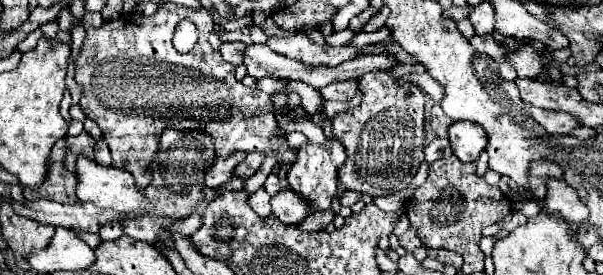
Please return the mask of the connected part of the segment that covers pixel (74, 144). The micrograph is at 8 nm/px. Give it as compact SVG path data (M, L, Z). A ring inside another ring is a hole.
M81 132L79 136L69 136L69 138L67 138L67 162L65 162L65 166L67 166L71 172L75 172L77 158L79 158L81 154L93 160L93 146L95 146L95 140L93 140L87 132Z

